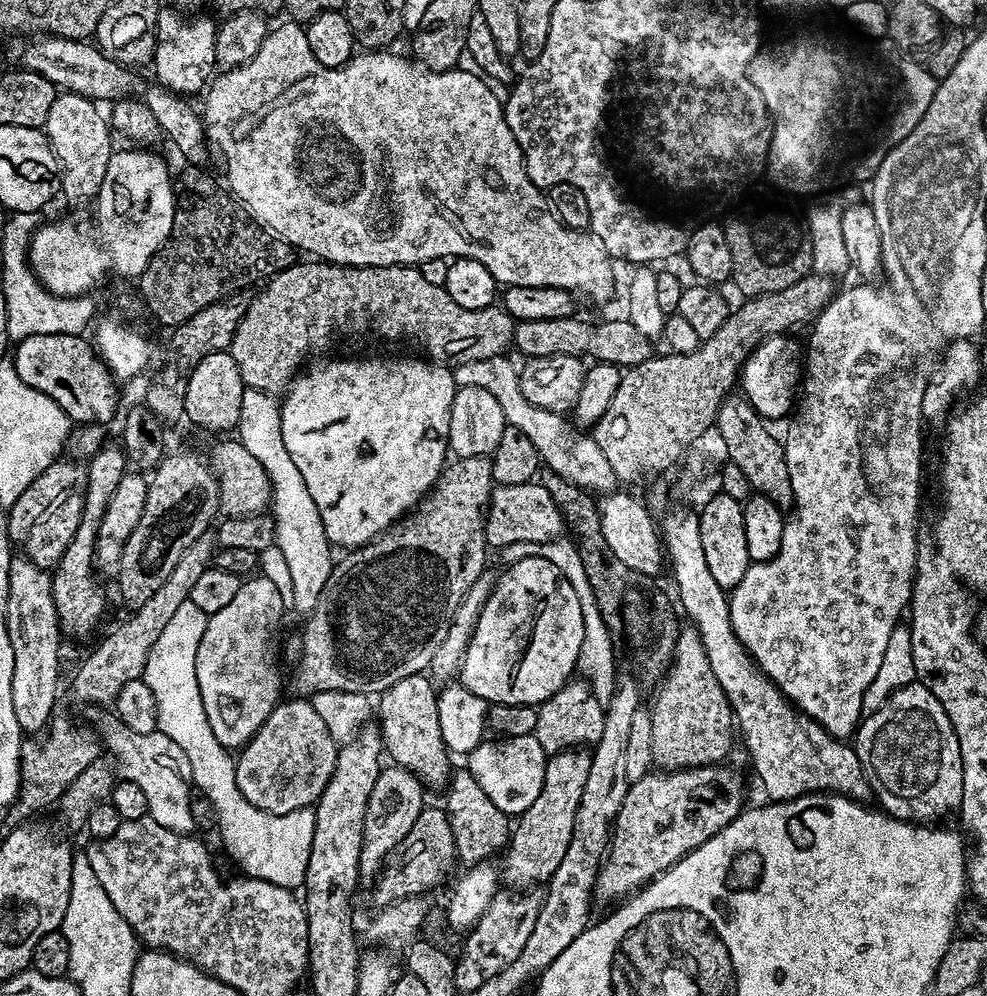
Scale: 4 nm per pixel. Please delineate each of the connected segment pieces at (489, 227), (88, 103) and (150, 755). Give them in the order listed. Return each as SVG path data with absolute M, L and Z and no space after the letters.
M287 23L280 24L277 28L275 25L269 31L258 54L254 54L250 62L221 71L209 83L203 97L202 119L207 143L211 147L213 144L220 151L220 156L224 159L223 183L253 222L282 238L293 249L301 253L309 252L312 255L309 257L319 258L330 264L347 264L349 268L381 268L395 264L419 266L428 259L463 258L482 262L482 266L490 270L500 286L513 284L561 288L573 294L581 292L592 300L608 300L615 294L616 276L612 273L612 257L592 231L568 228L552 213L547 195L538 185L530 182L526 174L524 151L518 146L506 122L504 104L494 94L490 94L490 89L484 82L459 70L435 72L407 55L395 56L392 50L364 50L353 55L342 66L327 68L322 66L322 62L318 62L318 58L314 58L307 31L299 23Z
M61 91L54 106L50 106L42 129L60 167L60 192L72 204L91 205L95 201L114 151L109 121L96 108L99 107L93 101L78 93Z
M109 718L101 726L100 732L107 755L119 765L119 775L136 783L146 793L146 806L152 820L158 822L158 826L166 826L166 830L174 830L181 834L191 833L196 828L192 817L194 785L190 762L186 762L186 754L182 754L178 742L166 738L166 734L158 730L150 734L134 734L130 726L115 718Z

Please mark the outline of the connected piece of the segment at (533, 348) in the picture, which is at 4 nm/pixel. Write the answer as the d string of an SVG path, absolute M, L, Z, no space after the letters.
M578 316L565 319L532 319L517 323L513 336L513 347L526 358L548 356L592 357L597 363L616 364L621 368L640 365L656 354L653 339L638 333L626 318L612 318L602 322L588 322Z

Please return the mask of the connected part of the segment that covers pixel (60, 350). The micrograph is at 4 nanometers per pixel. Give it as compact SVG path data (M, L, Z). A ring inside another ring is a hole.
M34 334L19 341L10 356L10 363L18 370L18 378L34 390L54 398L58 406L77 425L107 425L107 420L116 416L120 396L116 393L118 381L110 369L104 365L95 347L84 341L83 335L74 334Z

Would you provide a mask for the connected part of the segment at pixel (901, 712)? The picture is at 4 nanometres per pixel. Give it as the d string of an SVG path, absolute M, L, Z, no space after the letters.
M913 682L904 688L898 689L878 710L867 713L861 719L854 733L854 747L858 758L862 762L862 770L866 770L866 778L872 787L873 797L878 801L879 807L887 812L889 816L895 816L897 820L907 820L909 822L936 822L939 816L944 816L948 811L959 809L960 799L964 791L962 790L962 754L958 750L958 738L954 734L954 726L950 718L946 718L946 710L942 710L942 702L934 698L934 694L924 685L923 682Z

